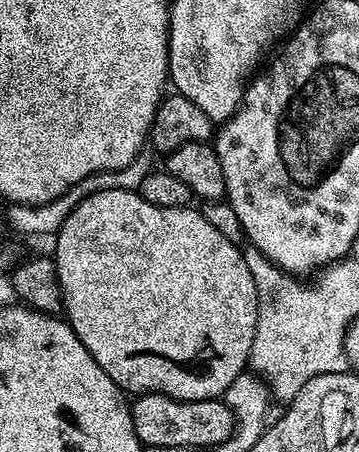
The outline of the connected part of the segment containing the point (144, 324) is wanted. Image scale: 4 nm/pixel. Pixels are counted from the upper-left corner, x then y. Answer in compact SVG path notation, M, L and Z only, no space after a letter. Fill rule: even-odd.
M105 189L104 192L93 193L85 197L67 214L61 229L54 236L55 268L63 294L63 310L65 321L77 333L81 345L89 349L93 361L105 369L105 373L117 384L119 390L140 395L168 395L174 399L185 401L201 401L226 396L227 390L237 381L239 375L248 370L253 349L255 326L259 320L259 302L253 277L249 273L249 265L245 265L243 251L231 244L204 217L202 210L191 211L190 206L177 209L161 209L157 205L149 205L139 196L138 190Z

